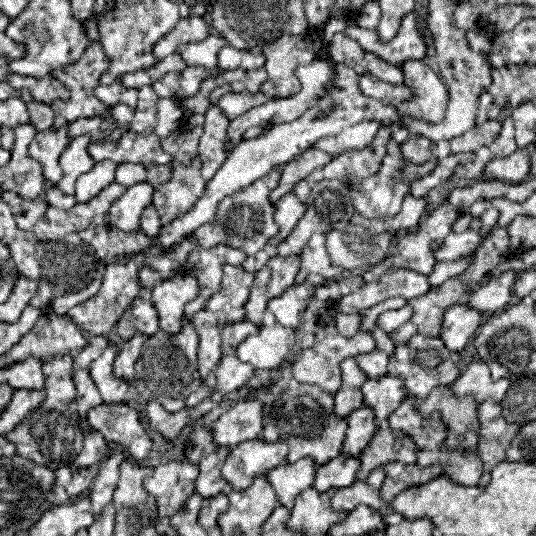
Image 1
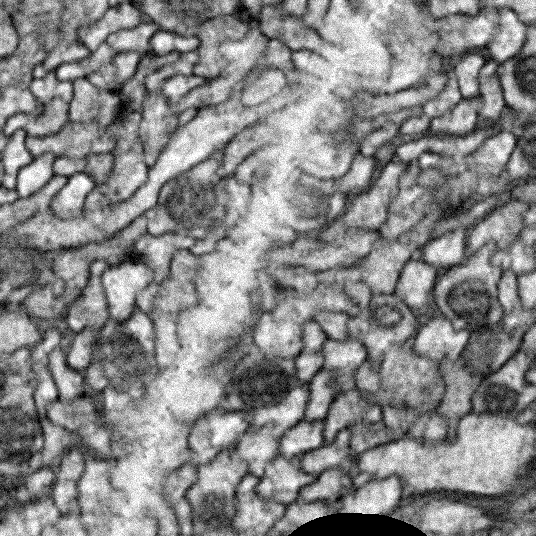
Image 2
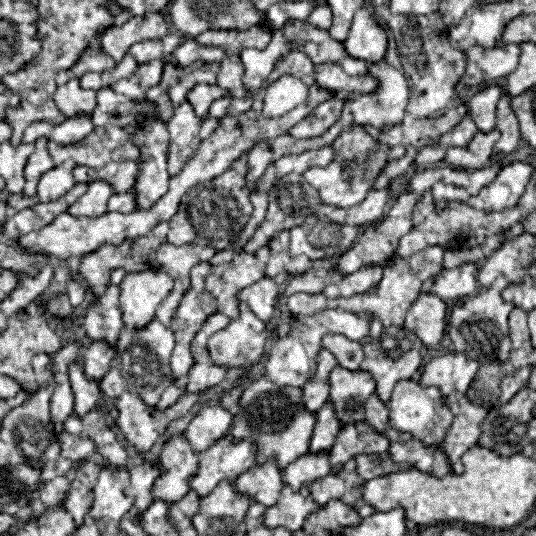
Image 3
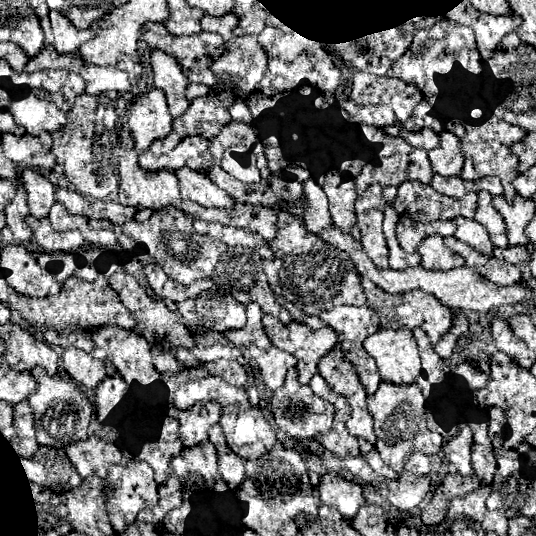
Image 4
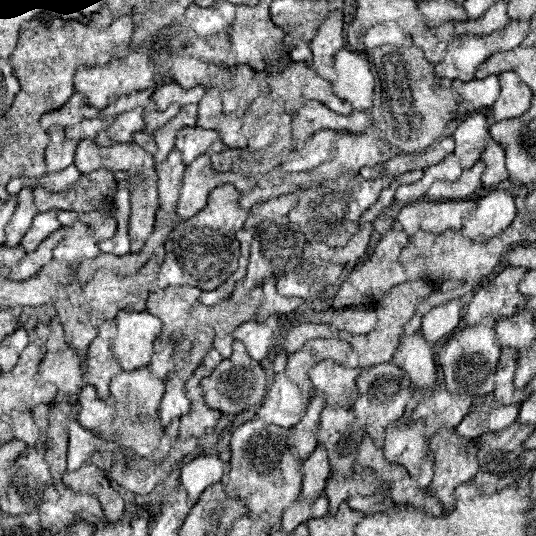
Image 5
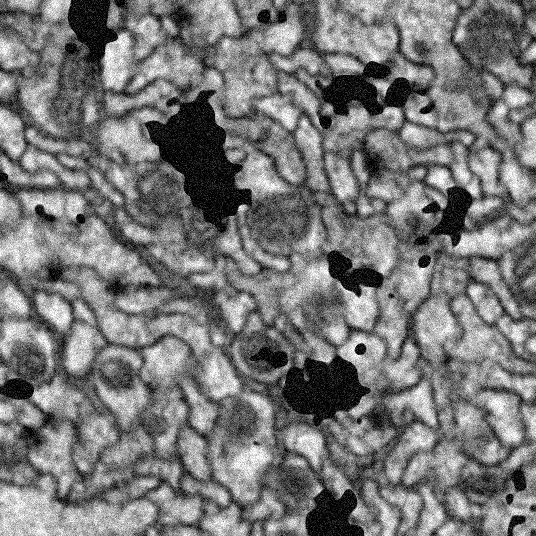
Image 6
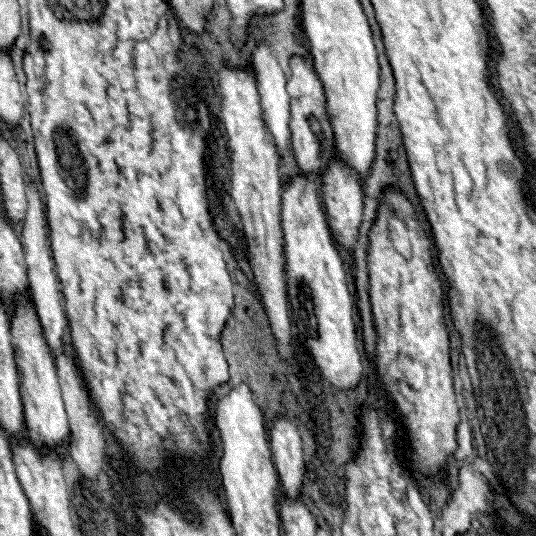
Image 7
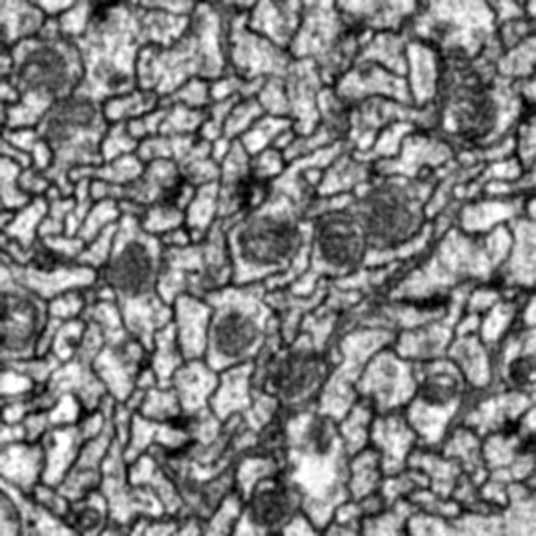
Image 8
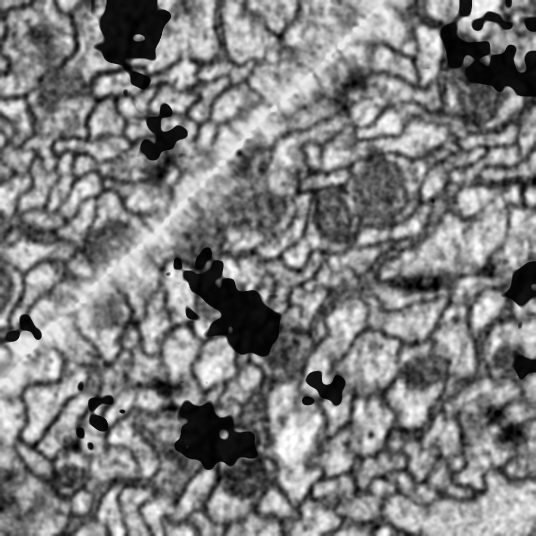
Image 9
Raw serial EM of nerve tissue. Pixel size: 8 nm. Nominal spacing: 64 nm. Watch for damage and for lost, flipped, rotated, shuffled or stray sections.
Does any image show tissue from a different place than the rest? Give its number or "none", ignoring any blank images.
7

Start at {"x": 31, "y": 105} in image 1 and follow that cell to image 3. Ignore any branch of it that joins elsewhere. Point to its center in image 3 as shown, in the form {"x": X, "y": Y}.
{"x": 0, "y": 131}

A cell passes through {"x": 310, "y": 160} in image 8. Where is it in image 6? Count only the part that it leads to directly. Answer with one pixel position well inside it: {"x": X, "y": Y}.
{"x": 283, "y": 219}

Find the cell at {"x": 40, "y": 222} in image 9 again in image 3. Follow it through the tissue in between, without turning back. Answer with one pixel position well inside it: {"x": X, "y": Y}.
{"x": 19, "y": 202}

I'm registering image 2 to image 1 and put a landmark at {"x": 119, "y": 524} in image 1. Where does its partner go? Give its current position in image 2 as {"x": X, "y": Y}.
{"x": 85, "y": 515}

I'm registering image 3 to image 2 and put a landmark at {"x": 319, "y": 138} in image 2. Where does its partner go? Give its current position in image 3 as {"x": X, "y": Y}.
{"x": 337, "y": 167}

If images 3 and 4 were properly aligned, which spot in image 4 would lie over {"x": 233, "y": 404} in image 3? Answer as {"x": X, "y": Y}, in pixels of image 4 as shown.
{"x": 312, "y": 470}

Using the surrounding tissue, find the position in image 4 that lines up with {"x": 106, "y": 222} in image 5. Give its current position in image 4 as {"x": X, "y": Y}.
{"x": 408, "y": 236}

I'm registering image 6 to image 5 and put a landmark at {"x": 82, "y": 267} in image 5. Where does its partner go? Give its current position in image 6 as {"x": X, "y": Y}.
{"x": 405, "y": 223}

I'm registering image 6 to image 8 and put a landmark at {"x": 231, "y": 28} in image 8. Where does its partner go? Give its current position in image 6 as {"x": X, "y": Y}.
{"x": 302, "y": 4}

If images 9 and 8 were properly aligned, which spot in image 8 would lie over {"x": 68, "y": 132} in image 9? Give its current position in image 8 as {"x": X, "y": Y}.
{"x": 81, "y": 159}

